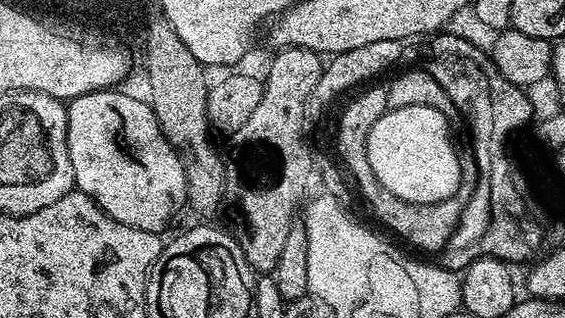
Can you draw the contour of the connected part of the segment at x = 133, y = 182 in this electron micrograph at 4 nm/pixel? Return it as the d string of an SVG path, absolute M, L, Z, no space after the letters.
M107 88L105 90L93 90L79 98L69 99L66 107L66 143L68 144L68 152L72 160L72 172L74 173L74 184L83 194L87 194L96 205L108 216L112 216L112 220L116 220L120 224L128 224L132 228L140 228L144 232L152 232L161 235L162 229L173 220L178 214L178 209L183 205L187 205L186 197L186 173L182 167L180 156L172 148L172 144L164 136L164 132L160 128L160 124L154 115L154 109L150 107L149 101L141 102L138 99L132 99L131 96L124 95L121 89Z

